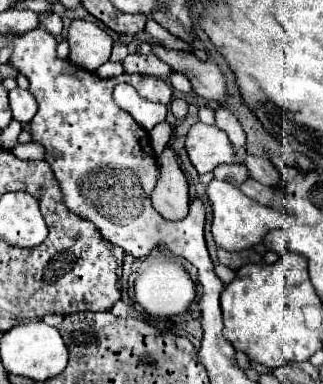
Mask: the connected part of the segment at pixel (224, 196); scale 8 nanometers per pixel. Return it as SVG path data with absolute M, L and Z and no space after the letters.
M212 180L206 186L206 198L212 206L212 236L216 244L228 252L240 252L246 248L252 248L254 244L260 244L264 236L282 226L282 214L270 206L262 206L258 202L252 202L248 196L244 196L236 186L224 182L224 180Z

